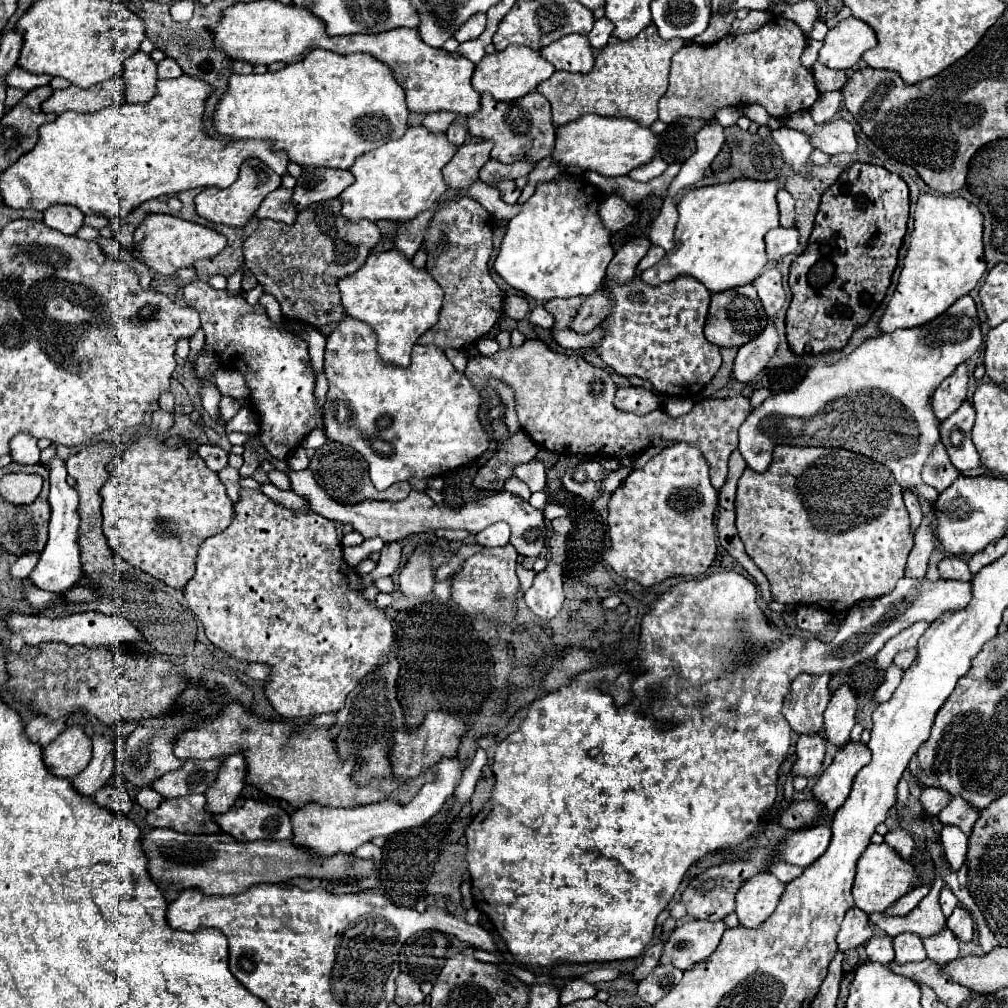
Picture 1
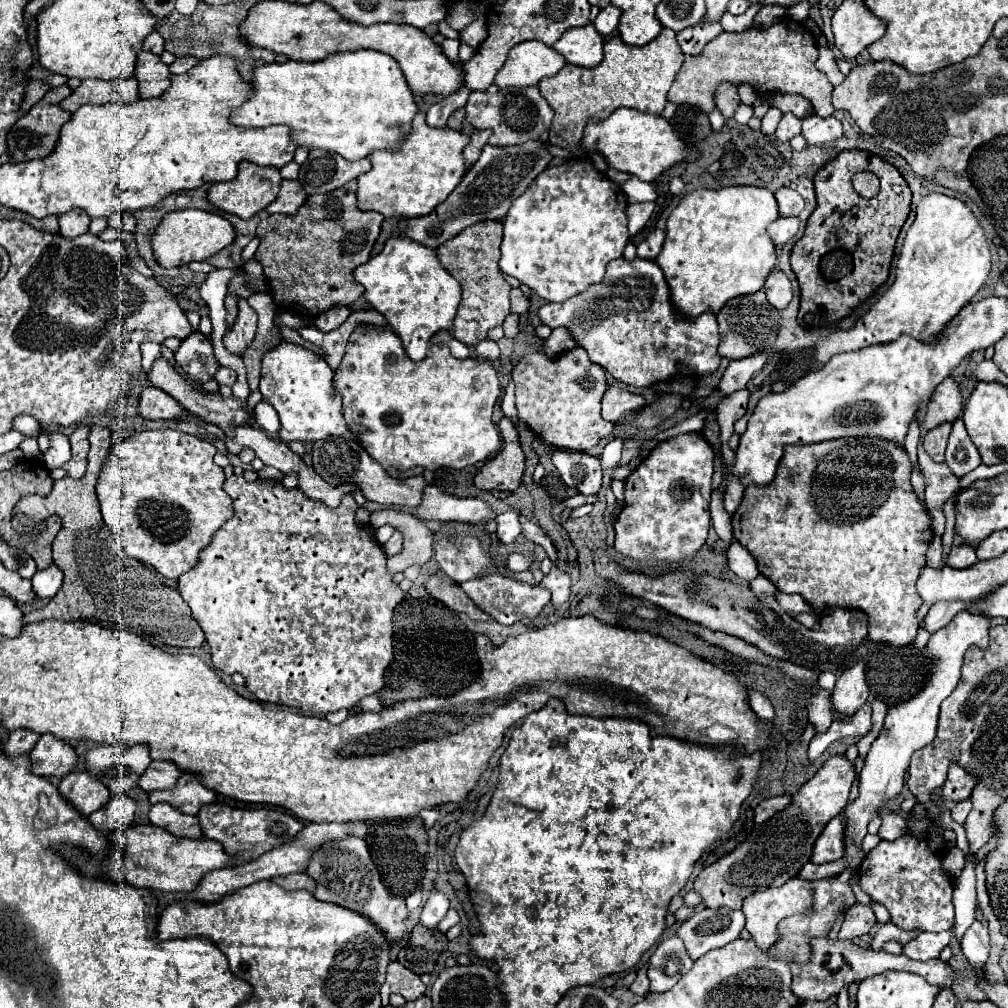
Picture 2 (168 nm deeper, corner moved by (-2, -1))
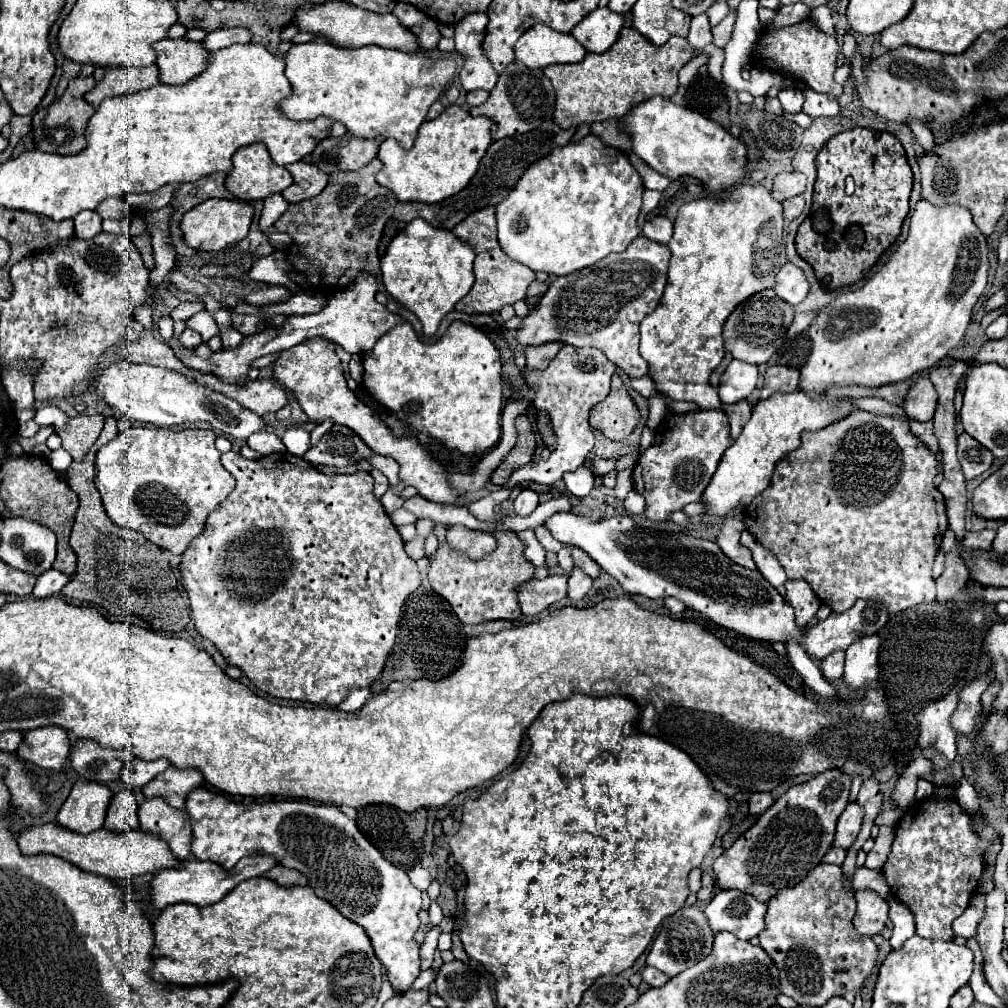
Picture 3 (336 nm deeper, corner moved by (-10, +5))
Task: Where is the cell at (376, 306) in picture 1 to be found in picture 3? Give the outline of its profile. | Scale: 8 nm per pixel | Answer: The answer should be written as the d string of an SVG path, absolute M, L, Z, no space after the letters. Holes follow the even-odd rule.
M414 218L406 228L390 242L386 254L380 260L382 282L388 294L414 312L424 328L426 336L438 330L440 320L454 310L454 304L464 298L474 284L474 250L462 242L452 230L436 228L422 218Z

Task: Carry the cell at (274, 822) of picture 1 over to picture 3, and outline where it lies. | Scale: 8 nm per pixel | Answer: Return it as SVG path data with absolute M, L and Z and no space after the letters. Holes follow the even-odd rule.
M194 788L186 796L184 812L192 822L192 854L198 860L212 860L224 870L236 866L236 862L252 852L270 854L276 858L278 864L298 870L308 876L308 884L316 890L316 896L330 902L340 914L348 920L356 922L368 934L376 958L386 968L386 976L394 990L406 992L410 990L412 982L420 974L420 958L418 958L418 944L414 940L414 932L420 926L418 912L422 906L422 892L413 886L406 876L404 868L390 864L358 830L356 822L344 816L336 806L328 804L314 804L304 800L280 800L280 802L264 802L248 810L246 806L238 806L228 802L226 796L216 794L206 788Z

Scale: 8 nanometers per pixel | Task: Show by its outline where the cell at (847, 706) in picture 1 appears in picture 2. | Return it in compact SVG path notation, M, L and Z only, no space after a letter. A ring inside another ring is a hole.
M858 662L852 668L844 670L832 692L832 708L840 718L852 718L868 698L868 686L864 680L864 664Z

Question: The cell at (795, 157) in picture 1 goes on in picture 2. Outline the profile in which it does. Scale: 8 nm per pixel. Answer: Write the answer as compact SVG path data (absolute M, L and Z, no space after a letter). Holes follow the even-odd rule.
M784 114L778 128L776 128L776 138L780 142L790 142L794 136L800 134L800 120L794 114Z

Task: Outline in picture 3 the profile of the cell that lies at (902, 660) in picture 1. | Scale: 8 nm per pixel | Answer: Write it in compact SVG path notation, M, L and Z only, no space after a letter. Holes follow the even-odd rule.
M854 410L846 418L834 422L818 432L804 432L802 434L800 448L794 450L792 454L786 454L786 458L782 458L776 464L776 470L772 474L768 488L762 494L758 494L758 498L752 500L752 504L746 508L744 522L746 522L746 528L756 536L756 540L762 542L766 548L770 548L778 556L786 576L790 580L806 580L810 584L810 588L816 592L816 598L822 604L830 606L832 612L844 612L860 598L866 598L866 600L882 598L882 602L886 602L886 606L888 606L888 612L896 614L896 612L912 608L916 604L932 602L936 598L936 582L932 580L932 562L936 558L936 552L940 550L942 536L948 528L944 498L932 482L936 474L938 474L936 452L932 452L922 440L918 440L910 432L910 424L906 418Z

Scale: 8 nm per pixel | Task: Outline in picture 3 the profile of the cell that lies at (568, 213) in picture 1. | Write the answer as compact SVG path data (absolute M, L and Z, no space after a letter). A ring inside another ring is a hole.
M588 134L574 144L570 140L570 144L554 148L550 154L530 164L508 196L496 206L500 248L534 272L546 272L552 276L572 274L602 260L610 252L624 252L630 246L640 234L638 214L642 192L642 178L622 150L604 144L594 134Z

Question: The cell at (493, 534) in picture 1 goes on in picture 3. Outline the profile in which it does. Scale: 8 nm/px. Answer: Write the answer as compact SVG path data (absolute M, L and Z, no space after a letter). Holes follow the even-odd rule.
M524 488L514 500L514 512L520 516L532 514L536 506L538 506L538 492L534 492L530 488Z

